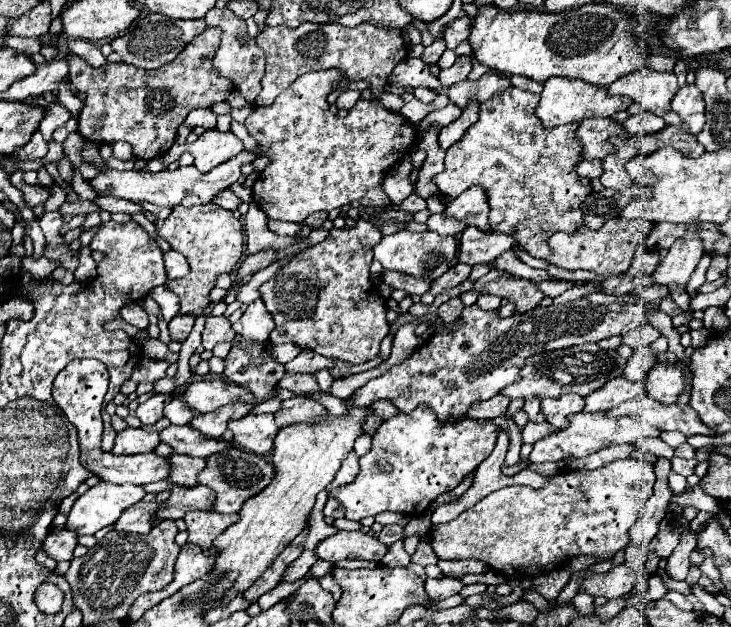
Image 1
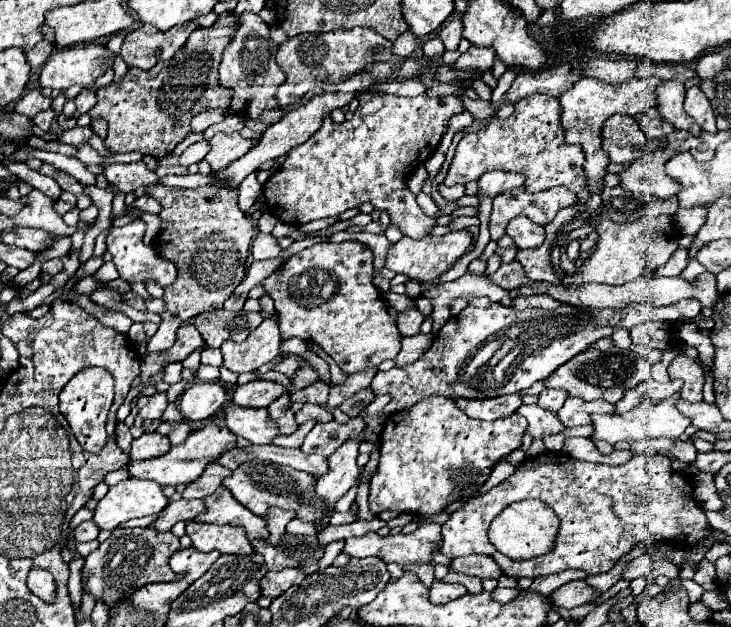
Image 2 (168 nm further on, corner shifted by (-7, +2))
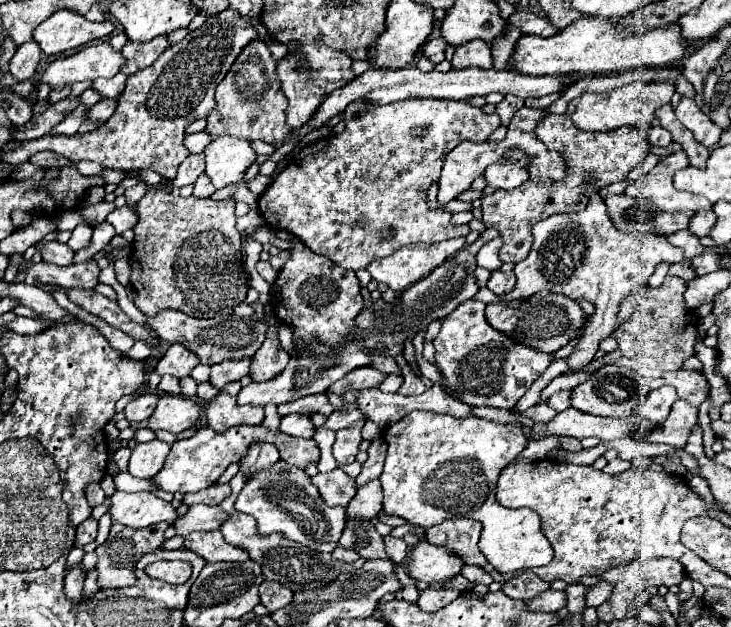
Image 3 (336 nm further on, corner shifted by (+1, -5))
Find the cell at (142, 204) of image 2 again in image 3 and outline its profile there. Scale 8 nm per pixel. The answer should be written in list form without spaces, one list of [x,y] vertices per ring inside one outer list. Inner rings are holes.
[[[120,207],[120,209],[114,209],[108,219],[106,219],[110,225],[114,225],[114,229],[118,233],[124,233],[126,229],[134,229],[136,223],[138,223],[138,217],[134,211],[130,211],[128,207]]]

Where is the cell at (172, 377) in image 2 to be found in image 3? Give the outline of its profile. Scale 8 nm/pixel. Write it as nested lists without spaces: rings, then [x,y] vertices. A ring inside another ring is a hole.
[[[162,375],[162,381],[158,385],[158,391],[160,393],[174,393],[174,395],[180,395],[180,381],[172,375]]]

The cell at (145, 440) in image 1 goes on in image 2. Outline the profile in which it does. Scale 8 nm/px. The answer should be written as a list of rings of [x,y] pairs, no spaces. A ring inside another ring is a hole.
[[[146,432],[140,438],[132,440],[130,446],[130,458],[132,460],[148,460],[148,458],[156,458],[162,456],[170,450],[170,440],[168,436],[162,436],[158,432]]]

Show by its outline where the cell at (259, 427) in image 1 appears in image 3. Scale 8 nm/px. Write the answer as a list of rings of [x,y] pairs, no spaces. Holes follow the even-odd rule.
[[[218,393],[204,407],[208,427],[214,431],[226,431],[234,425],[260,425],[264,421],[264,409],[254,405],[238,405],[228,393]]]

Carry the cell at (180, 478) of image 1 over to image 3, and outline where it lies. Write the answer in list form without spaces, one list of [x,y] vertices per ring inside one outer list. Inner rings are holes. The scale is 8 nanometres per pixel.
[[[214,483],[198,493],[188,493],[184,497],[182,503],[184,505],[194,505],[203,503],[210,506],[216,506],[218,503],[222,503],[226,497],[230,495],[230,485],[220,485],[220,483]]]

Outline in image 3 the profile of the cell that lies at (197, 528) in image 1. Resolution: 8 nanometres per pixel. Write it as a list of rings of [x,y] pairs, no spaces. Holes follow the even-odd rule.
[[[200,531],[190,533],[184,543],[186,549],[200,555],[206,563],[218,563],[218,561],[246,561],[248,553],[244,549],[234,547],[224,541],[220,531]]]

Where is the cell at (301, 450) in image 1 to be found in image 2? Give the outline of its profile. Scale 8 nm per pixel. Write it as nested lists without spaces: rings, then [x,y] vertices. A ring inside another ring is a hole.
[[[270,508],[268,514],[264,516],[264,520],[266,520],[266,528],[268,528],[268,538],[266,538],[266,542],[270,542],[270,544],[278,544],[278,542],[282,540],[282,536],[284,536],[284,528],[286,528],[286,524],[288,524],[292,518],[296,518],[296,512],[292,512],[292,510]]]

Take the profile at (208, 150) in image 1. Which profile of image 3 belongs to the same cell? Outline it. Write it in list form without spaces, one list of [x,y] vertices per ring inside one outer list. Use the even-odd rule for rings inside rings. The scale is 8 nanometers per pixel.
[[[216,137],[204,149],[206,175],[216,189],[236,185],[244,179],[246,169],[256,161],[256,153],[248,139]]]

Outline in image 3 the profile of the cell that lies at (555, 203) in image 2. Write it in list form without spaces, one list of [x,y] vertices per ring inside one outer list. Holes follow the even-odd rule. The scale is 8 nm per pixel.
[[[548,114],[546,119],[540,119],[540,125],[536,125],[536,135],[540,141],[544,141],[548,151],[558,151],[564,157],[568,175],[560,183],[550,185],[540,185],[528,179],[516,189],[496,189],[492,195],[482,197],[482,221],[486,223],[486,227],[498,229],[504,241],[500,249],[500,259],[504,263],[518,263],[528,257],[528,251],[532,247],[530,229],[536,221],[546,219],[554,213],[582,211],[588,205],[588,179],[596,179],[592,185],[596,191],[610,183],[622,181],[626,179],[628,171],[636,167],[648,153],[648,139],[636,127],[620,127],[606,133],[588,133],[578,129],[566,114]]]

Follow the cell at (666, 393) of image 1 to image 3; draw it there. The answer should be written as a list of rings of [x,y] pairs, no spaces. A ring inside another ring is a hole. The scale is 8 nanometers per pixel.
[[[678,369],[678,371],[664,373],[662,379],[664,379],[666,385],[676,387],[680,399],[686,399],[692,405],[704,403],[708,393],[710,393],[708,379],[700,371],[690,371],[688,373],[688,369]]]

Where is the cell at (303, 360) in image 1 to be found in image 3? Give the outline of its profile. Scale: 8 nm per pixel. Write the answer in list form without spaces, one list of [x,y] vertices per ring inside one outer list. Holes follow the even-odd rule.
[[[266,339],[262,343],[262,347],[256,351],[248,375],[254,381],[268,381],[268,379],[280,375],[280,371],[286,367],[288,359],[290,359],[290,355],[280,347],[278,339]]]

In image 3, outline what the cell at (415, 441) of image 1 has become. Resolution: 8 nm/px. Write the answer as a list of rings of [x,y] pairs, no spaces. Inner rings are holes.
[[[412,411],[386,427],[382,437],[388,443],[388,455],[380,475],[384,511],[388,515],[408,519],[408,523],[424,529],[458,517],[480,521],[484,529],[479,549],[500,573],[526,571],[552,561],[552,547],[540,529],[540,517],[530,509],[506,509],[496,501],[500,471],[528,445],[518,423],[500,425],[476,417]]]

